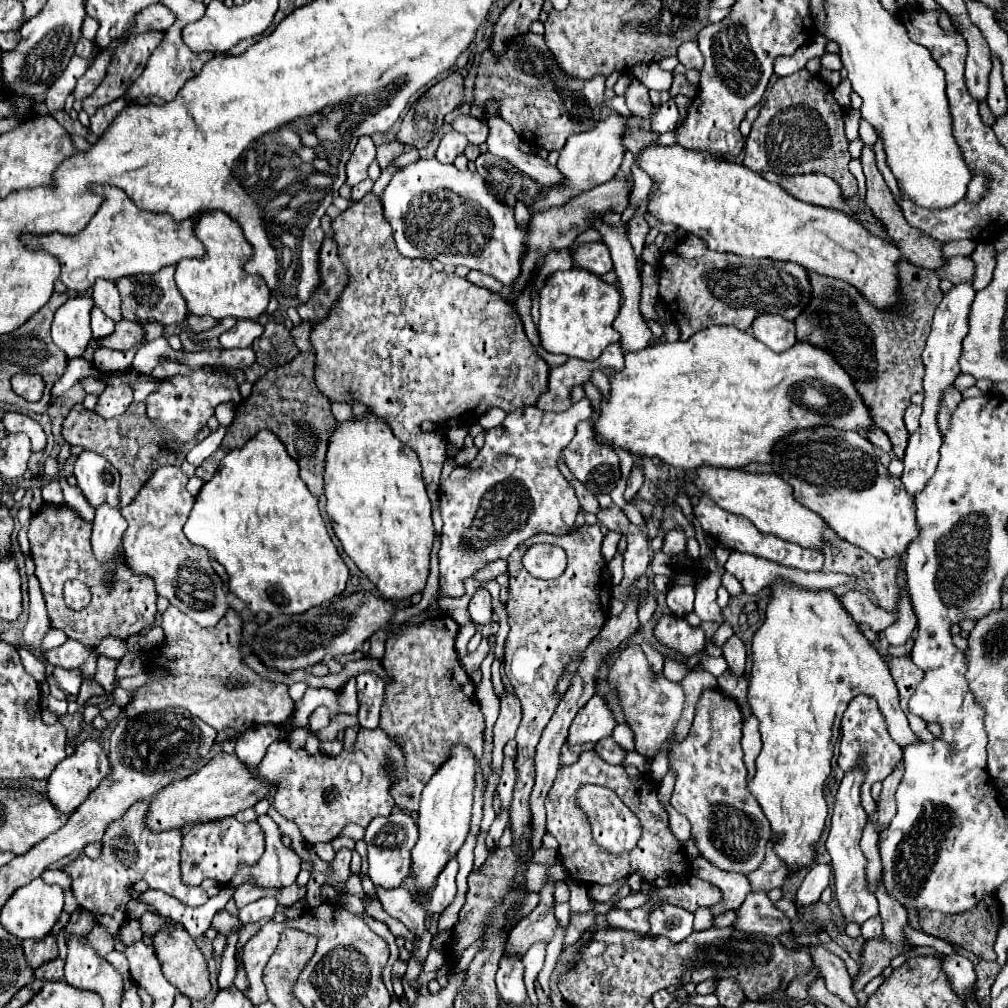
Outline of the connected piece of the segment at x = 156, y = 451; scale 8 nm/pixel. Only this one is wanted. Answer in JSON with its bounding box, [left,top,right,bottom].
[63,402,187,506]

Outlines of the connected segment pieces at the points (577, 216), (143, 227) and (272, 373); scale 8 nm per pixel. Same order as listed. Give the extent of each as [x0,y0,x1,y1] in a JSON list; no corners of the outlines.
[[511,178,633,298],[21,186,205,292],[197,352,337,496]]

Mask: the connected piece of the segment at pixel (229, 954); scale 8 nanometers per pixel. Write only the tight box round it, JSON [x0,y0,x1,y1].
[219,930,239,988]

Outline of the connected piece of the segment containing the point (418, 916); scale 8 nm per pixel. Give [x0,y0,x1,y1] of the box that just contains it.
[377,888,433,966]

